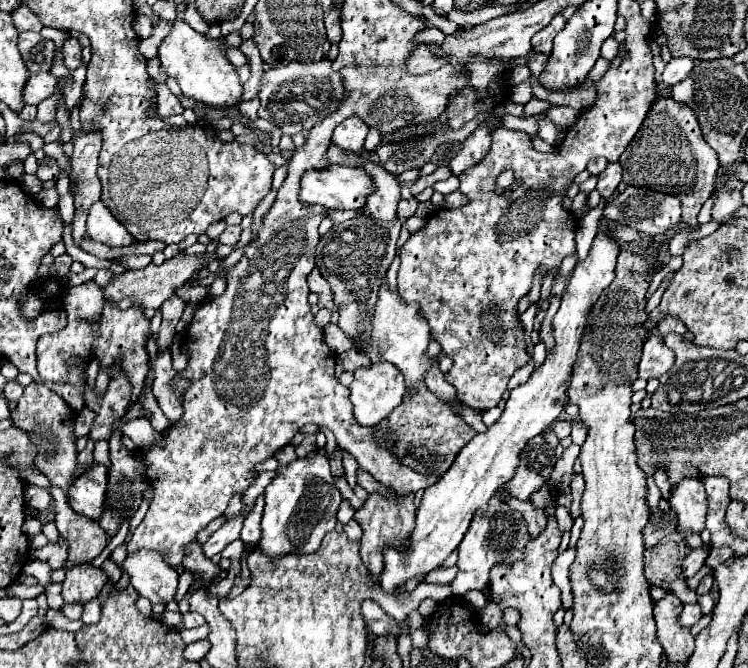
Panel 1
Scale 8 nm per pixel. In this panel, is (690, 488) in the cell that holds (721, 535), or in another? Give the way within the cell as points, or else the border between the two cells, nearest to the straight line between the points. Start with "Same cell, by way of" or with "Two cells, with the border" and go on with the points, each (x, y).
Two cells, with the border (701, 480), (701, 482), (703, 483), (703, 488), (706, 492), (707, 499), (707, 521), (705, 522), (705, 528)

